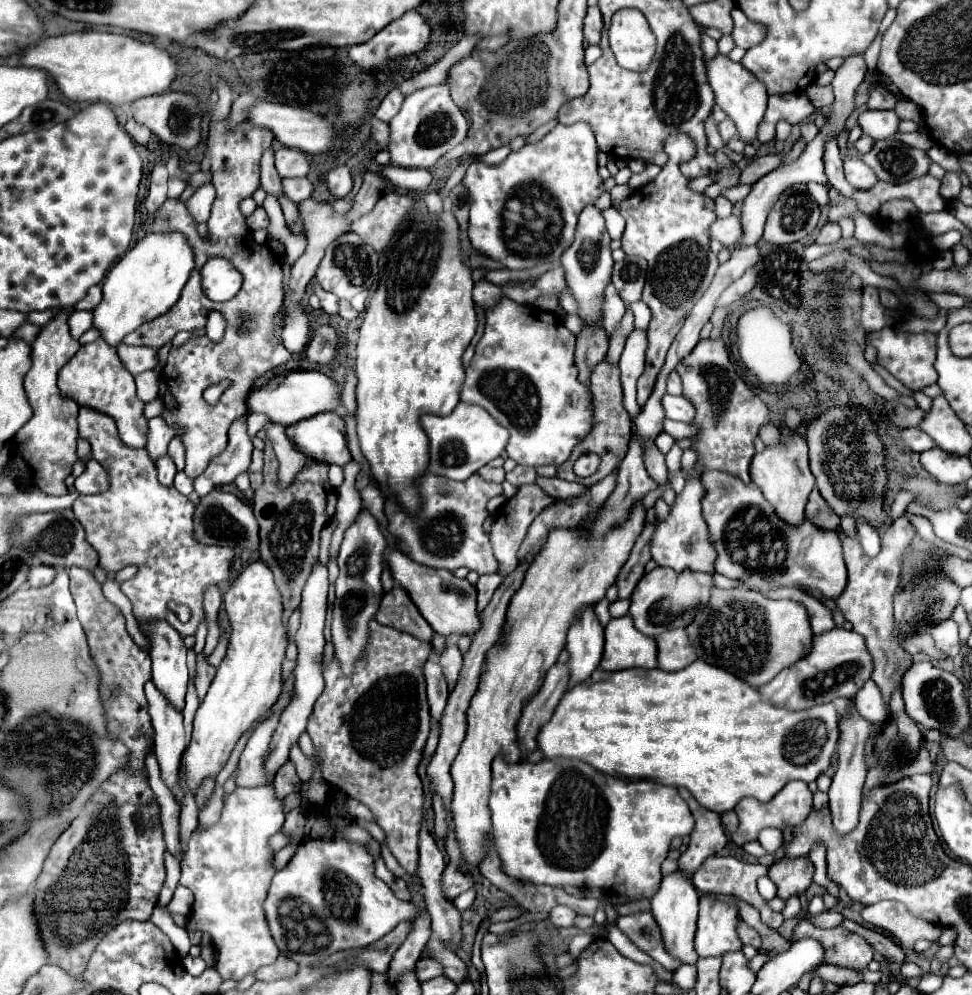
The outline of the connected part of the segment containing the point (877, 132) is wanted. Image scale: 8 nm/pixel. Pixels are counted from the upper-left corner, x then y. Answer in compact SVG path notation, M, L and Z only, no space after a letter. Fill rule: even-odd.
M865 109L859 115L859 127L863 129L865 135L873 139L889 139L897 133L899 117L895 111L873 111Z

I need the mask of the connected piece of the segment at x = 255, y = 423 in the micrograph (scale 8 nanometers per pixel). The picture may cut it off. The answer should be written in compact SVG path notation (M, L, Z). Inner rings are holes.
M249 413L247 415L247 425L249 425L249 435L255 437L265 425L269 423L269 417L263 413Z

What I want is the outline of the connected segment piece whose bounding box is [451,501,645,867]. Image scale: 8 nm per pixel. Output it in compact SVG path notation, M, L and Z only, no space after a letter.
M641 501L635 503L627 523L609 531L605 539L591 541L589 529L577 537L573 531L551 531L543 551L525 571L525 579L515 591L505 623L505 645L489 651L487 669L479 679L477 693L467 711L467 735L451 765L453 779L453 831L467 865L479 867L487 855L487 835L491 831L491 815L487 807L491 791L491 763L503 753L503 759L513 765L521 759L517 747L517 721L529 699L541 689L541 683L555 665L565 647L567 631L579 609L599 603L607 589L615 583L621 565L625 565L629 551L643 529L645 509Z

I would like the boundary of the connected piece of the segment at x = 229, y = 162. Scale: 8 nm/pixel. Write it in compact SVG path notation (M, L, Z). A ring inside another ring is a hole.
M219 121L211 127L209 131L209 139L207 139L207 149L205 149L205 155L211 159L211 171L213 171L213 183L215 183L215 189L217 189L217 197L215 197L215 203L213 203L213 209L211 209L211 219L209 219L209 235L207 239L203 241L199 235L197 235L197 229L195 229L195 221L189 217L187 209L184 207L184 202L179 199L168 198L165 201L165 205L159 209L155 221L151 223L149 231L151 233L161 233L161 231L181 231L187 235L189 243L193 245L195 249L195 271L193 275L189 277L189 283L185 285L185 291L181 293L181 299L165 313L165 315L159 315L157 319L149 321L149 323L143 323L137 331L125 335L123 343L125 345L151 345L151 347L159 347L159 345L165 345L165 343L171 343L171 339L179 333L179 331L195 331L195 329L201 329L205 327L205 321L209 315L209 311L219 311L225 319L227 319L227 331L225 331L225 337L221 343L213 343L211 339L207 337L197 337L197 339L191 339L187 341L185 345L181 345L179 349L171 349L169 353L169 359L167 359L167 365L163 369L163 375L161 379L167 383L167 387L171 389L173 397L179 401L179 407L175 411L163 411L161 417L175 429L187 429L185 435L181 435L183 443L185 443L185 449L187 449L187 465L185 465L185 473L187 477L195 479L197 475L201 475L209 461L213 457L217 457L225 447L227 447L227 429L229 425L243 415L243 411L247 411L247 405L245 405L245 399L247 399L247 393L251 391L253 387L253 381L257 377L261 377L263 373L267 371L273 371L275 367L279 365L285 365L289 359L291 359L291 353L283 347L281 343L281 327L279 327L279 313L281 313L281 305L283 305L283 269L281 269L281 263L277 263L277 257L275 253L267 247L267 245L257 245L245 225L245 217L243 213L239 211L239 203L247 197L251 197L255 193L255 189L259 187L259 159L263 155L263 151L267 147L271 147L271 141L273 141L273 133L269 129L263 129L263 127L253 127L253 123L249 121L243 121L239 123L233 131L227 129L227 123L225 121ZM209 257L225 257L233 263L233 267L243 275L243 287L239 289L239 293L231 299L231 301L225 301L225 303L215 303L211 301L209 297L205 297L203 289L201 289L201 267L205 265L205 261ZM221 379L229 379L231 381L231 387L225 389L225 393L219 397L219 401L215 405L209 405L205 403L203 399L203 391L211 385L217 385Z

